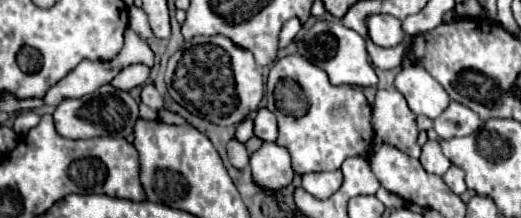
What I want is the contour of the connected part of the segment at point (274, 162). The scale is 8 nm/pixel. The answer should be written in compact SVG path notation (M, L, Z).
M264 143L256 153L252 153L250 167L256 185L272 191L284 189L294 177L288 149L276 143Z

